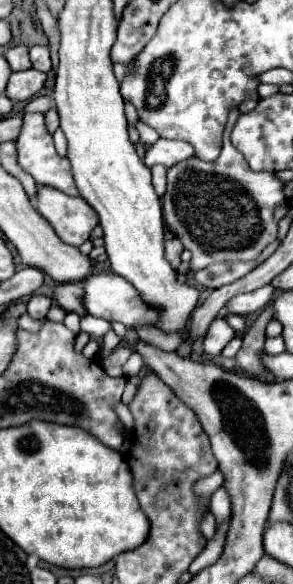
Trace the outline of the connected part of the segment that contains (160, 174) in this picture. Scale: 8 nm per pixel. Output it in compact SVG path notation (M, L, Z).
M152 166L150 170L152 170L152 186L154 186L156 194L162 196L164 190L166 190L166 170L168 168L164 168L164 166Z

